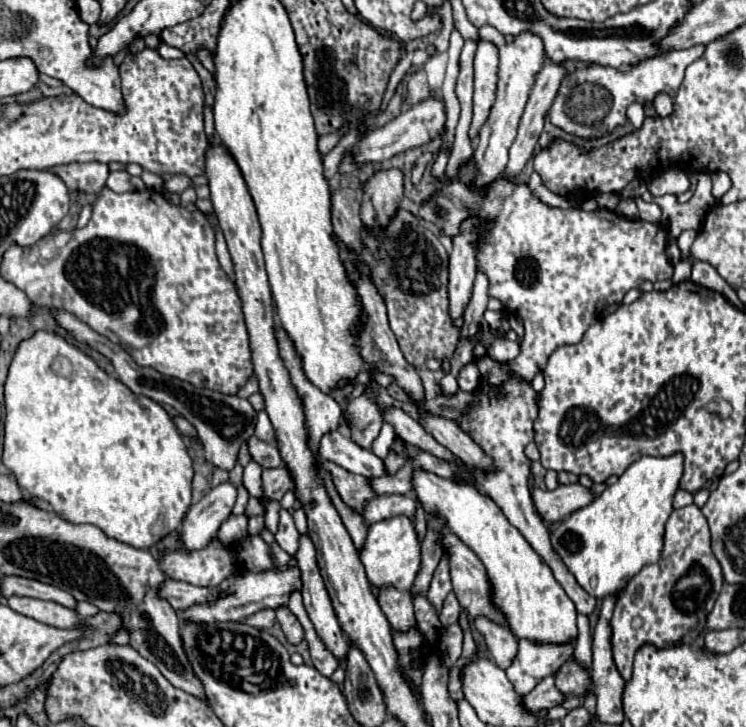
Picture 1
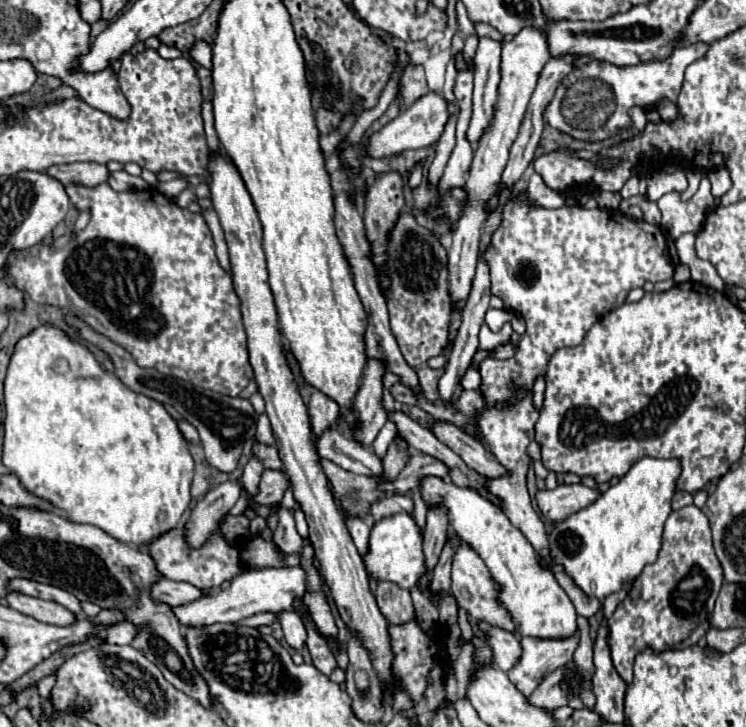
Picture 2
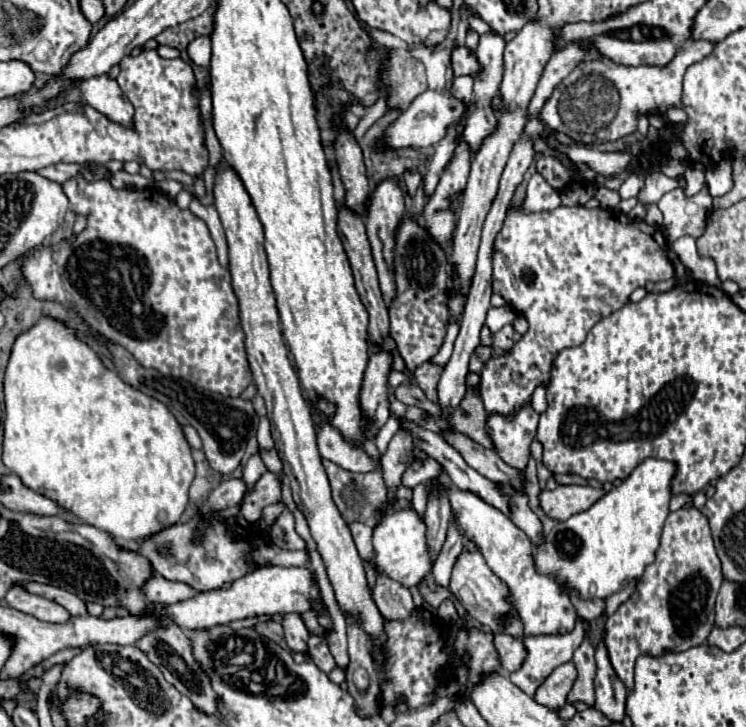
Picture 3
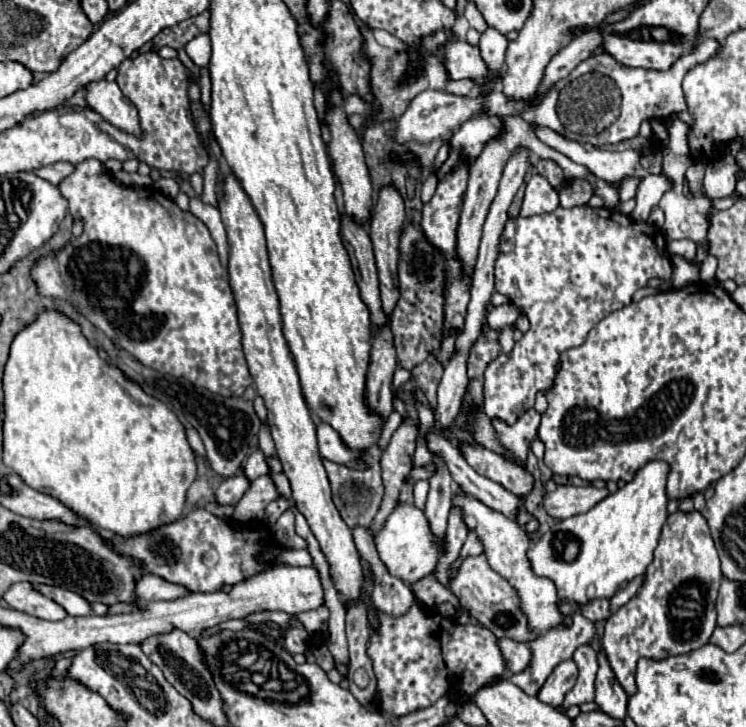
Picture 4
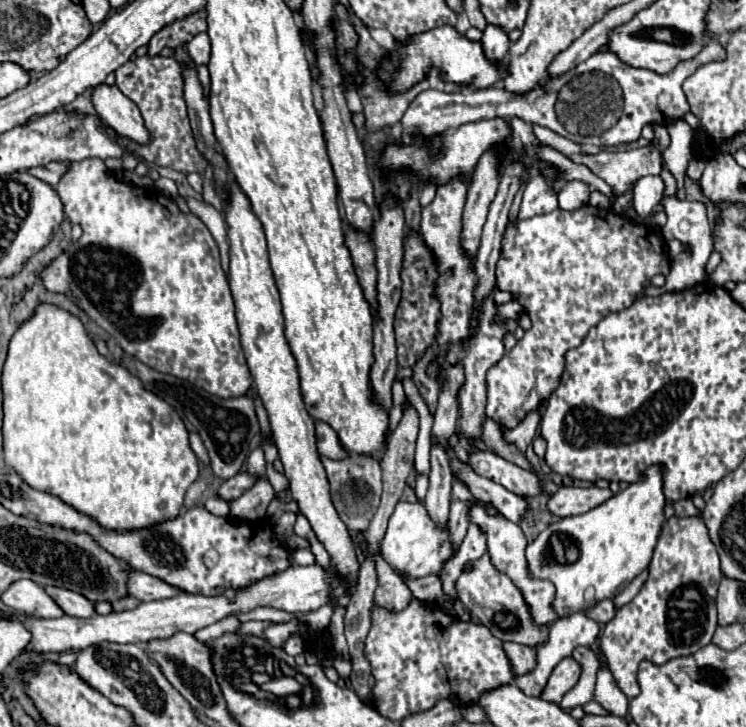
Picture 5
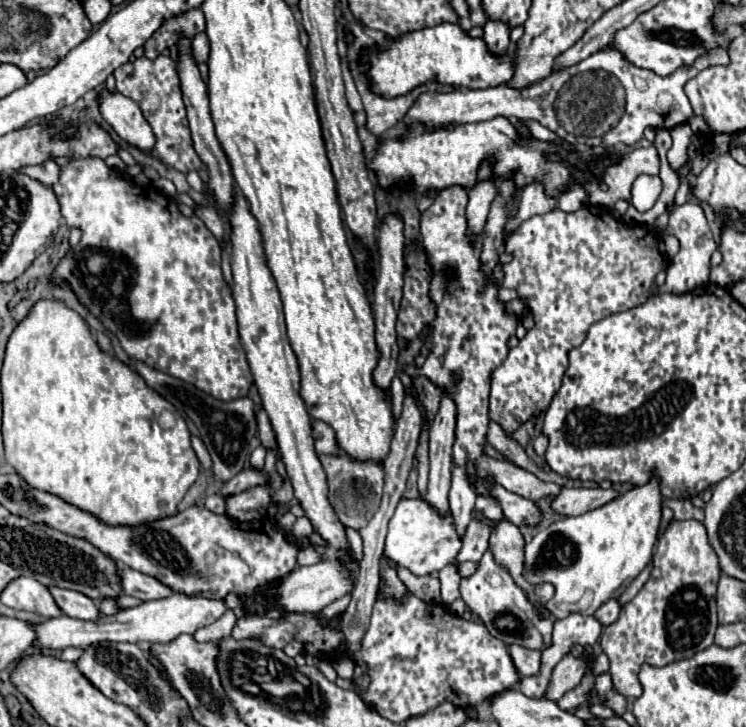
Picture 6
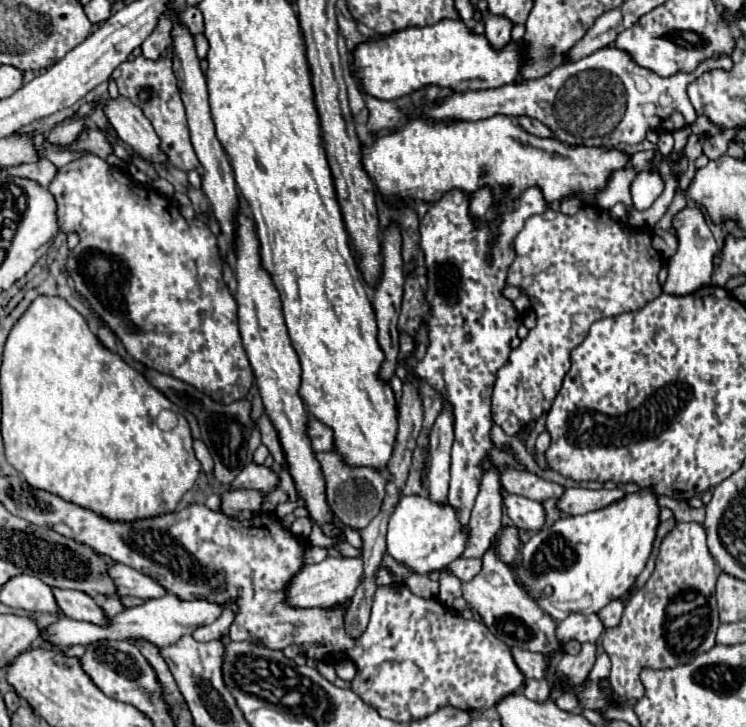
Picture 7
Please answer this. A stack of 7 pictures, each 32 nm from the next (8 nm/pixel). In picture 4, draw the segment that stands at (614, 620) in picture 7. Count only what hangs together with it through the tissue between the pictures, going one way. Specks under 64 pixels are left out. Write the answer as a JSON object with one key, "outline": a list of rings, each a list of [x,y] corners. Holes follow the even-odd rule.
{"outline":[[[594,600],[586,602],[586,606],[580,606],[580,614],[588,620],[606,620],[610,616],[608,612],[608,600]]]}

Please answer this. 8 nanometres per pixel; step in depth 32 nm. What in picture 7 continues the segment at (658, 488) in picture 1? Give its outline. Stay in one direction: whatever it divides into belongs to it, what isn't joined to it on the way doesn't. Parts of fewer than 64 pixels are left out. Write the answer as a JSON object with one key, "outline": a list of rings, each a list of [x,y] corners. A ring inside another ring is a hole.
{"outline":[[[642,488],[638,492],[626,494],[618,502],[612,502],[610,506],[602,510],[594,510],[582,516],[566,516],[554,522],[550,528],[538,530],[524,546],[520,556],[520,570],[518,578],[522,582],[522,588],[528,596],[536,600],[536,604],[550,614],[554,620],[564,620],[568,614],[594,614],[602,606],[606,606],[612,598],[622,598],[630,586],[634,584],[636,576],[644,570],[652,544],[656,538],[656,528],[660,524],[660,506],[658,496],[654,488]],[[544,586],[552,586],[552,596],[542,596]]]}

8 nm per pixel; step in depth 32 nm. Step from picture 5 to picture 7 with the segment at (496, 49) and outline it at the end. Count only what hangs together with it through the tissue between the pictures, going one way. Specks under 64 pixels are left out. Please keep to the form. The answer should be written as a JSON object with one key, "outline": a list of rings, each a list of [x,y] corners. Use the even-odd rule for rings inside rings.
{"outline":[[[488,16],[486,18],[486,38],[490,38],[490,46],[506,46],[510,42],[512,22],[504,16]]]}

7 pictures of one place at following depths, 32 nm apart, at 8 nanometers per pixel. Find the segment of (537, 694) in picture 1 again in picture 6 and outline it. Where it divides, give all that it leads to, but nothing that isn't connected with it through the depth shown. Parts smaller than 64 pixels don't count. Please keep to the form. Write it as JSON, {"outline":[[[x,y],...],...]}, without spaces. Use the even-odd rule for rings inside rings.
{"outline":[[[568,654],[566,658],[562,658],[556,664],[544,698],[558,702],[568,690],[572,690],[572,688],[576,688],[580,684],[584,672],[586,672],[584,658],[574,658],[572,654]]]}

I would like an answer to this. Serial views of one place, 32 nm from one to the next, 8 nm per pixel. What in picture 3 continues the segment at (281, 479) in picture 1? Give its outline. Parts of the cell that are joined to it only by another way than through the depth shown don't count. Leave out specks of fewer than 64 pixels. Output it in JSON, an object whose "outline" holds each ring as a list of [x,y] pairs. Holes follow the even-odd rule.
{"outline":[[[274,472],[262,474],[262,478],[256,482],[252,492],[246,492],[244,504],[238,516],[246,518],[248,522],[256,522],[262,514],[262,508],[268,504],[276,504],[282,498],[282,480]]]}

